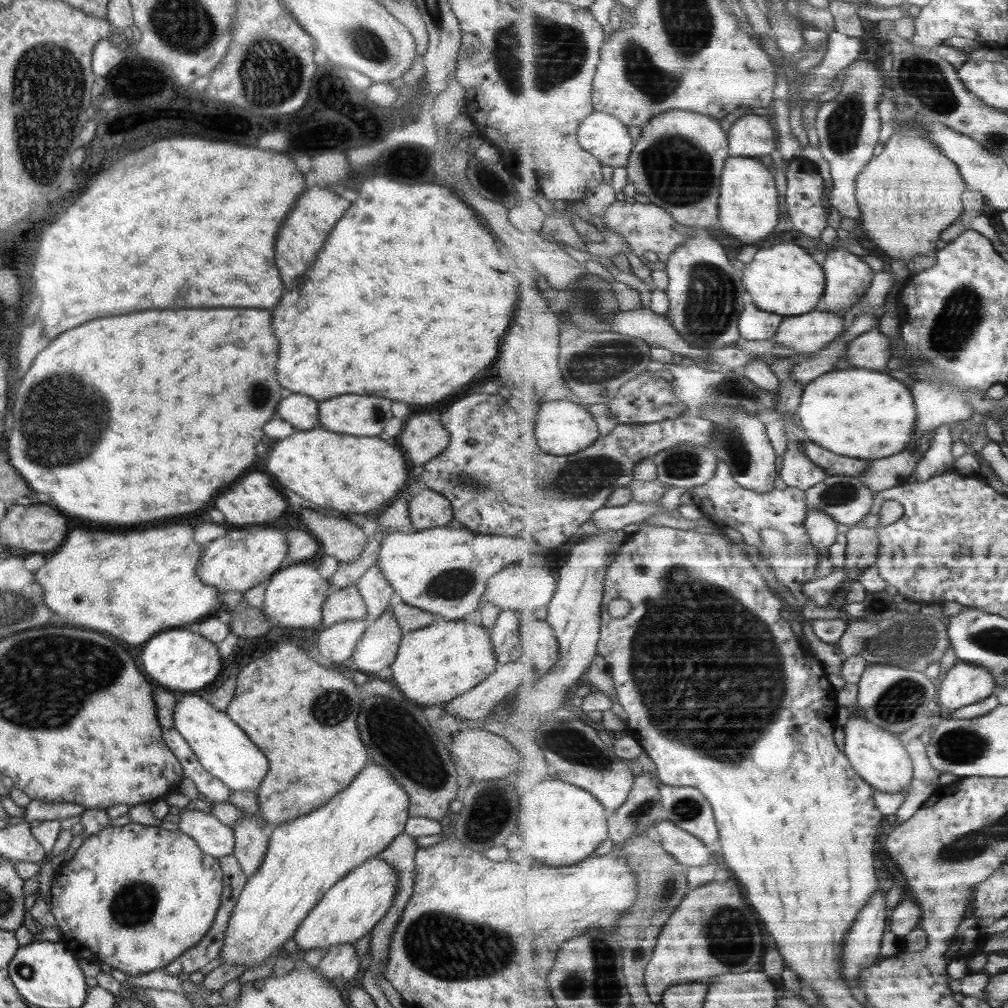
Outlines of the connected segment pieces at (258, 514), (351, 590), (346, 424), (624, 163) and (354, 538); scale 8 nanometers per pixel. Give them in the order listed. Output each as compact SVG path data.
M250 472L214 500L214 508L232 524L262 524L276 520L284 510L284 496L262 472Z
M356 585L333 590L322 605L323 628L343 621L366 621L367 606Z
M344 394L320 402L320 424L326 430L352 436L378 436L392 418L388 398Z
M595 111L580 127L581 146L594 154L602 165L630 168L634 138L623 119L608 112Z
M302 508L300 518L300 526L319 542L327 556L334 556L340 563L347 563L363 553L367 536L346 517L332 518L310 508Z

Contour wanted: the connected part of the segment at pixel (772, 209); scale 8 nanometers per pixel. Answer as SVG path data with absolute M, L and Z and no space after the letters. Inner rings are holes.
M732 157L723 175L719 228L726 228L746 244L766 240L780 224L780 196L774 174L759 158Z

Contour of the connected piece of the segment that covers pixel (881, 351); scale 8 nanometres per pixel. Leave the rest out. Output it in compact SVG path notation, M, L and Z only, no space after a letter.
M877 328L851 342L843 364L884 370L888 368L893 354L892 339Z

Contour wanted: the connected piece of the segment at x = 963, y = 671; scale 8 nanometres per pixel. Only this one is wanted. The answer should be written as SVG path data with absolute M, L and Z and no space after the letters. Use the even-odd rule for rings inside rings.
M959 660L939 685L937 709L952 712L995 695L999 682L997 671Z

